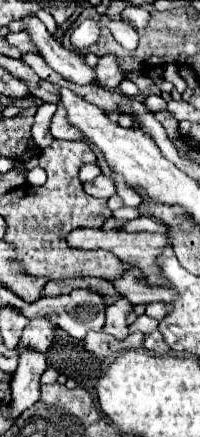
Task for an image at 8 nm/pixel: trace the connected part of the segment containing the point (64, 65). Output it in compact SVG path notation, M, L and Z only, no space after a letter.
M26 16L22 20L28 22L28 34L52 70L74 84L94 84L94 70L84 62L84 56L78 50L66 50L60 46L36 16Z

